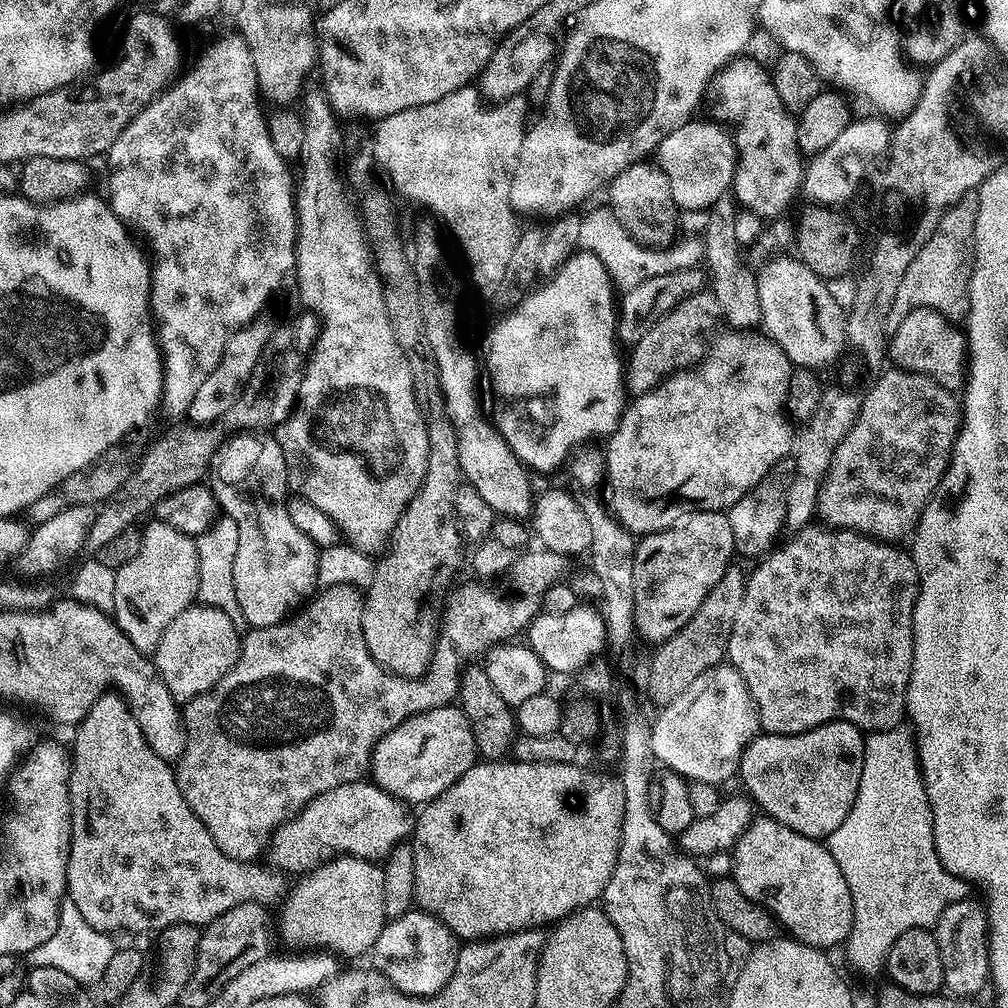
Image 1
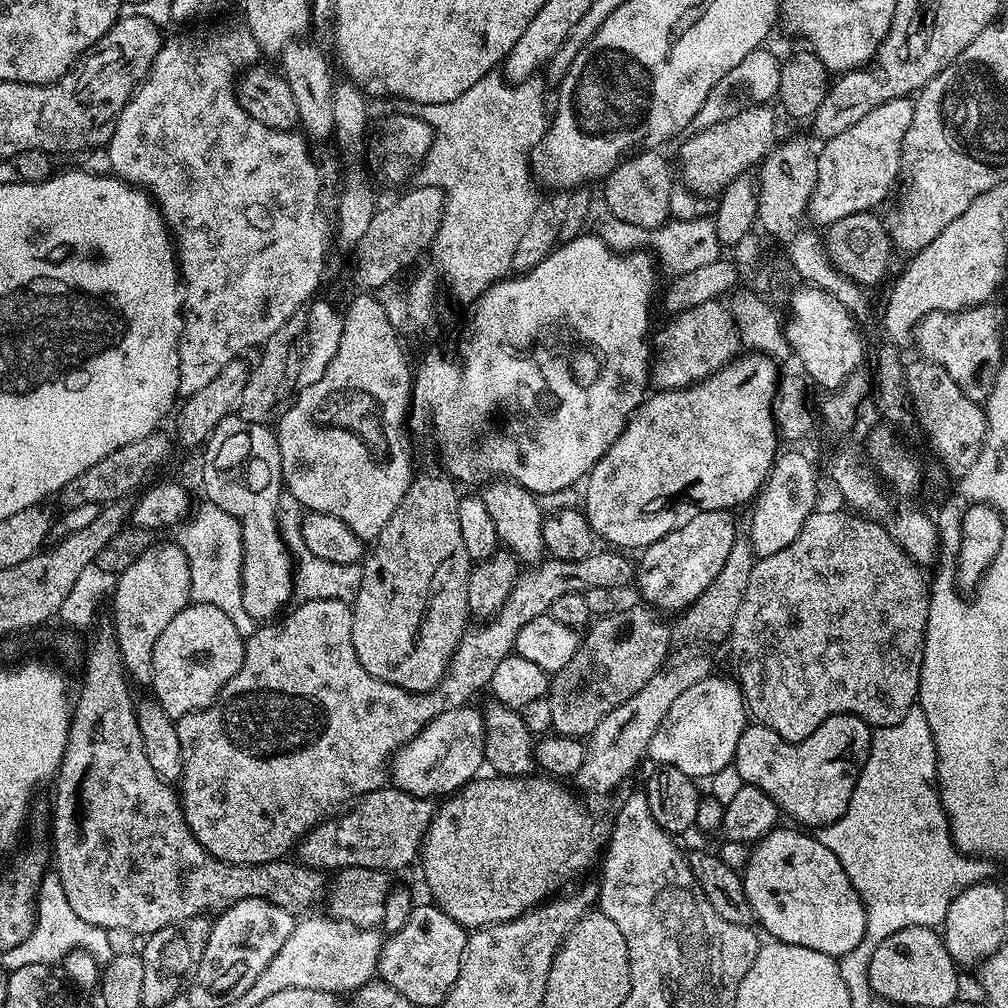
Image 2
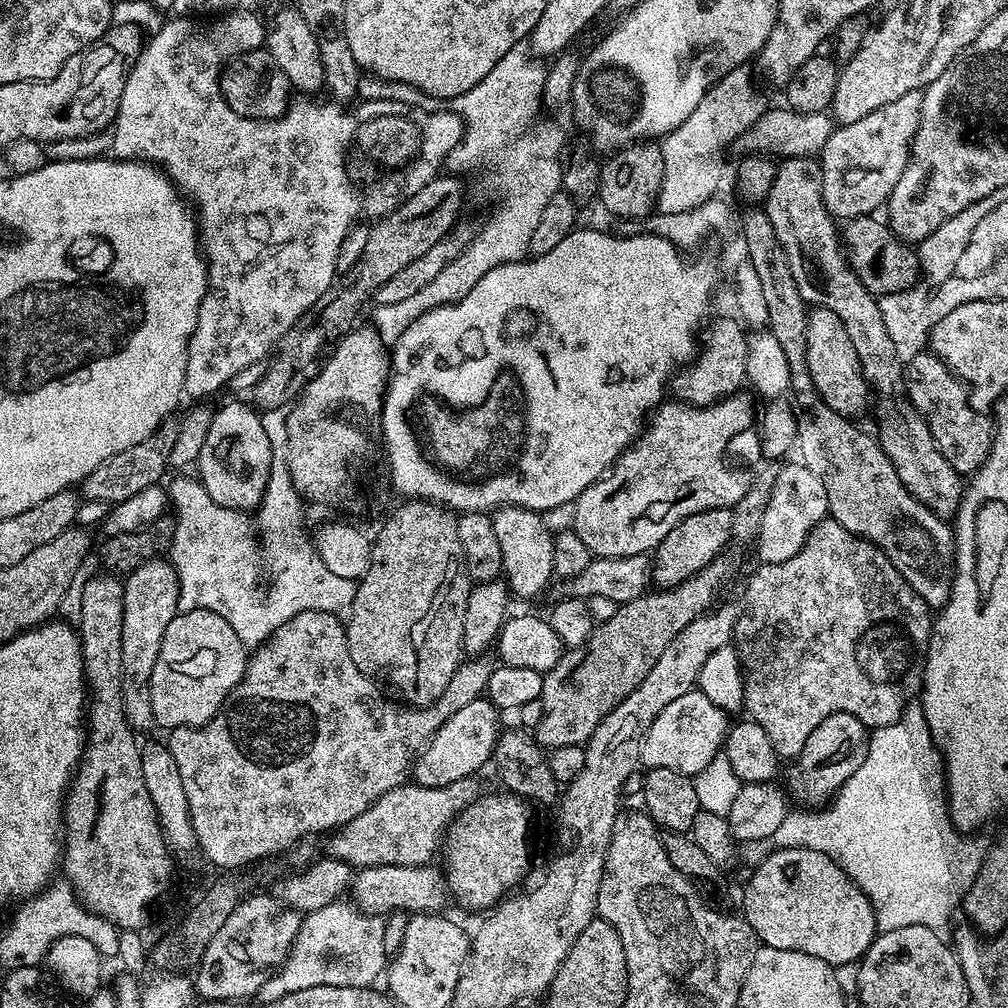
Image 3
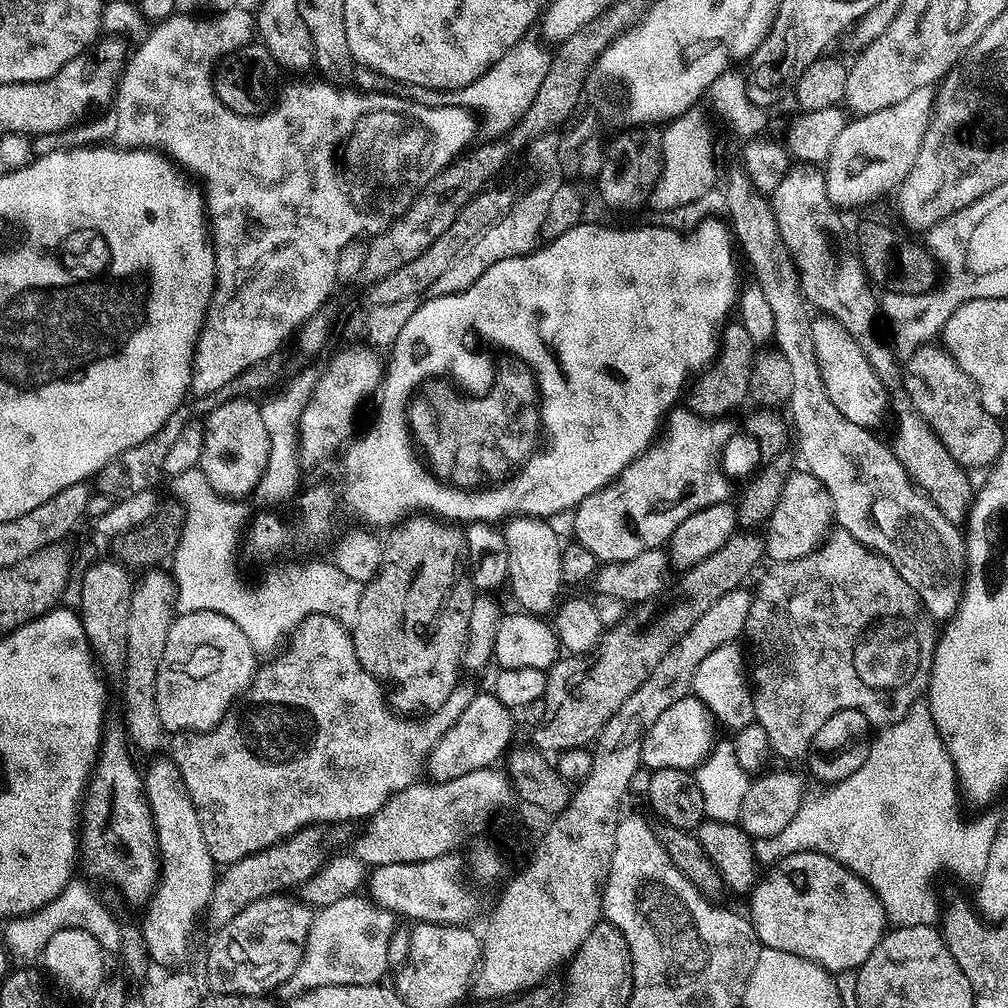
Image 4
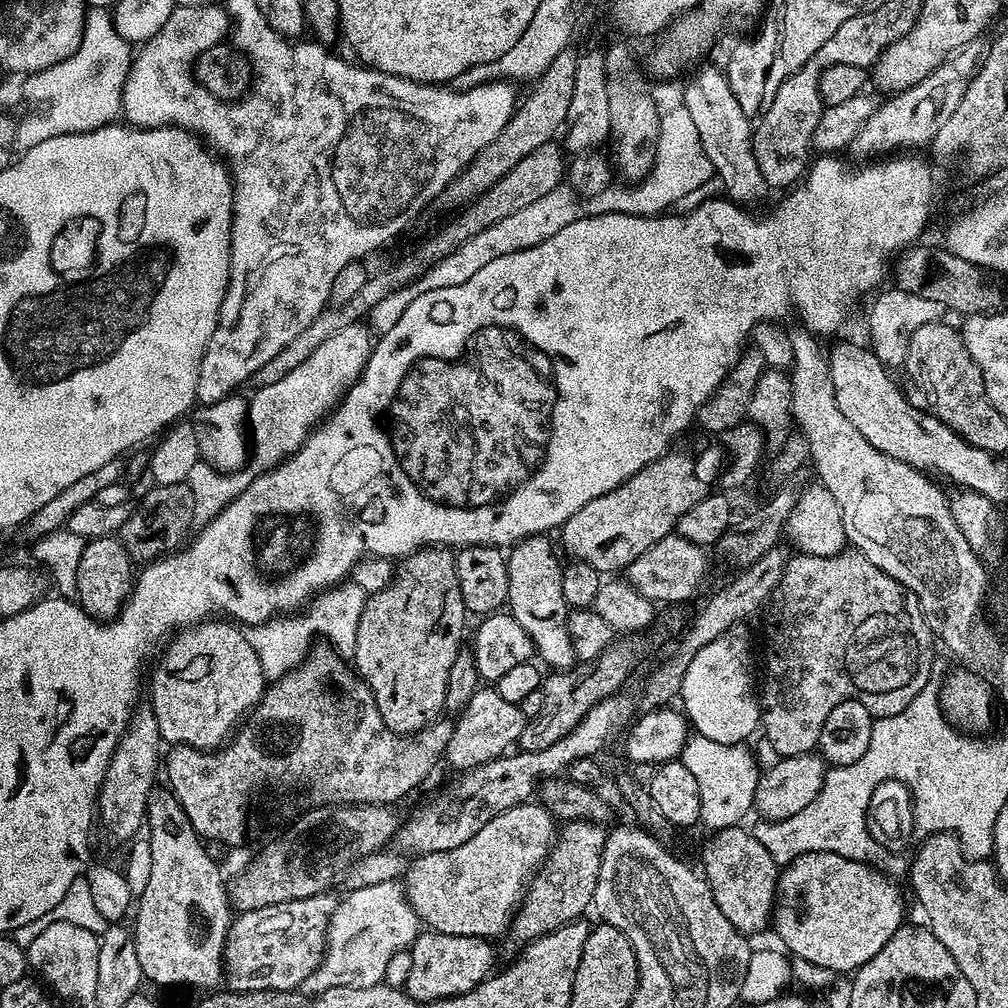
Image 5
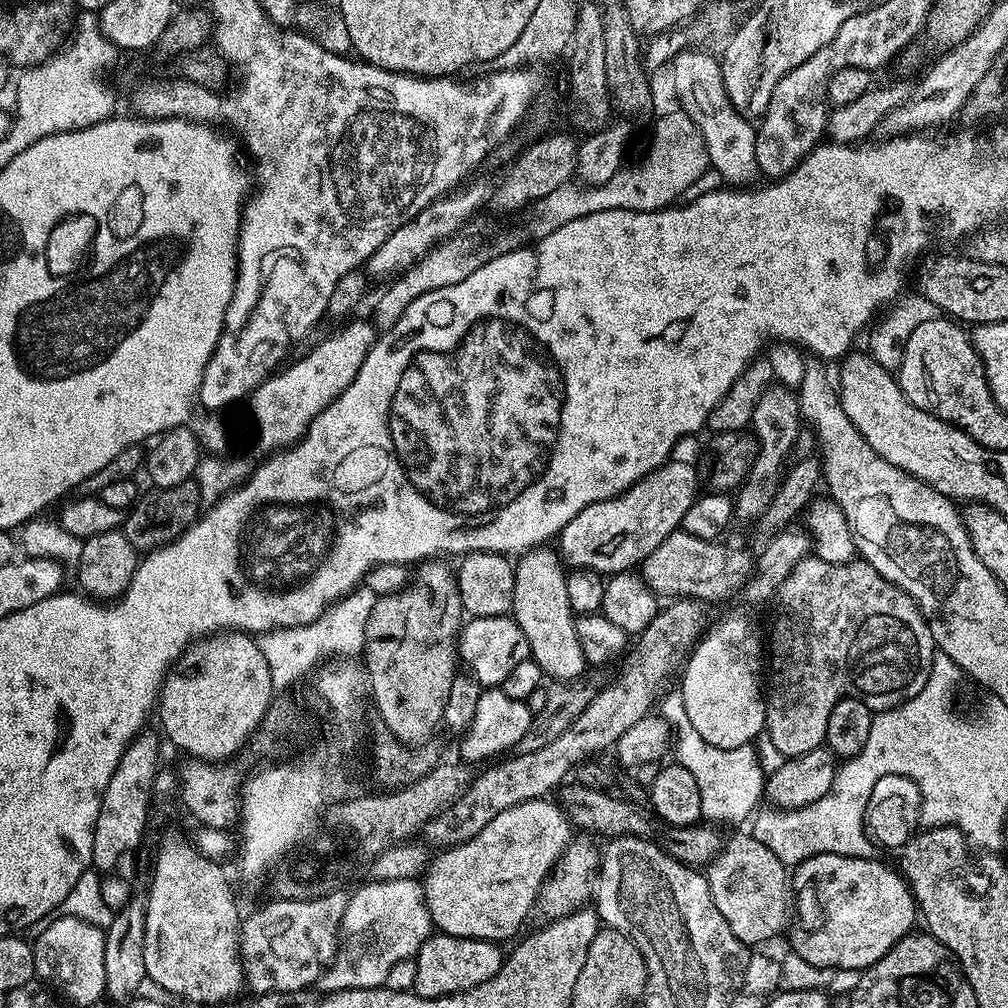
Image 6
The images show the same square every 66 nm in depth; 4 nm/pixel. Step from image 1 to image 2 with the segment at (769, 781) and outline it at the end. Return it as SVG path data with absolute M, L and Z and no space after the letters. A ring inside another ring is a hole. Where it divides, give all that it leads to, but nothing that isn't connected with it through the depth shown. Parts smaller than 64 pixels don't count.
M838 714L826 718L810 738L791 744L764 724L752 722L738 738L734 767L745 784L753 784L767 794L783 815L796 820L797 825L816 830L845 813L868 757L872 733L862 718Z

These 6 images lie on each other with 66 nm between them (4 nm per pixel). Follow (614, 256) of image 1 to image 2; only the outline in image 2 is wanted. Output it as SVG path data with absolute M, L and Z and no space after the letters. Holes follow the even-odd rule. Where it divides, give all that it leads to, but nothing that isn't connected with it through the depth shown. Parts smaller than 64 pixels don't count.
M705 214L689 220L669 218L660 228L643 228L615 218L607 219L601 222L600 229L598 229L600 240L606 242L606 246L610 246L615 252L627 254L647 249L649 247L647 244L652 240L653 246L656 247L654 256L659 267L663 271L665 268L672 276L693 272L701 266L710 266L710 262L721 259L720 235L716 229L715 219L711 215Z

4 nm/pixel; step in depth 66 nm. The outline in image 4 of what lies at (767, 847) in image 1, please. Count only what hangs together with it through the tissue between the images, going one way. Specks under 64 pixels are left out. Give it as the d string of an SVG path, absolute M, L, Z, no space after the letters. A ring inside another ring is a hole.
M817 852L790 854L767 872L750 892L752 928L763 947L798 954L833 974L853 971L870 958L890 919L876 891L861 876Z

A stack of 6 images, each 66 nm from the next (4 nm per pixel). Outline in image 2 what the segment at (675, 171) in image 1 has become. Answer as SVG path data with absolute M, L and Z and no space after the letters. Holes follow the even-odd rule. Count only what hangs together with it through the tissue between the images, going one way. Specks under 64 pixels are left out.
M764 102L752 107L756 108L748 108L745 112L737 111L727 120L719 120L714 126L693 131L693 136L681 146L678 176L685 180L681 181L697 196L709 198L708 196L715 197L723 192L731 180L755 169L781 143L781 113L775 107L768 108L772 106Z

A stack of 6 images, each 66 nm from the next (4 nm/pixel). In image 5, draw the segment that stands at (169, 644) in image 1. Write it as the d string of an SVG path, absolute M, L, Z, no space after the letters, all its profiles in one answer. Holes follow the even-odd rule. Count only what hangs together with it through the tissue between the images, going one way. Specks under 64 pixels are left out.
M212 618L177 631L170 643L172 645L152 676L150 707L154 710L154 718L158 718L161 741L168 746L185 744L191 748L215 750L231 737L237 725L264 696L266 681L258 655L235 623L220 618Z

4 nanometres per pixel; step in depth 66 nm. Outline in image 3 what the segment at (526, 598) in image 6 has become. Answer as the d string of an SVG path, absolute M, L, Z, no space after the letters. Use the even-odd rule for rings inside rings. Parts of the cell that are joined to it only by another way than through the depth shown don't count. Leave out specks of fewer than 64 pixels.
M505 506L491 513L498 546L502 546L502 576L509 589L520 596L540 596L549 591L554 580L554 550L556 542L553 529L544 525L545 517L529 508Z

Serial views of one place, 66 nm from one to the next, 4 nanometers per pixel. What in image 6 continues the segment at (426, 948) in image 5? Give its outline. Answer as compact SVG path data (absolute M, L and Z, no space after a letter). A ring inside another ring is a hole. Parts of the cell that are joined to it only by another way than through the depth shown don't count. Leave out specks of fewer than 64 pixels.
M433 934L426 942L422 942L420 949L414 957L417 973L414 977L412 991L422 998L438 998L449 996L455 992L465 992L498 974L498 970L504 964L505 953L500 952L501 945L490 940L471 940L470 938L458 938L457 936L445 936Z

